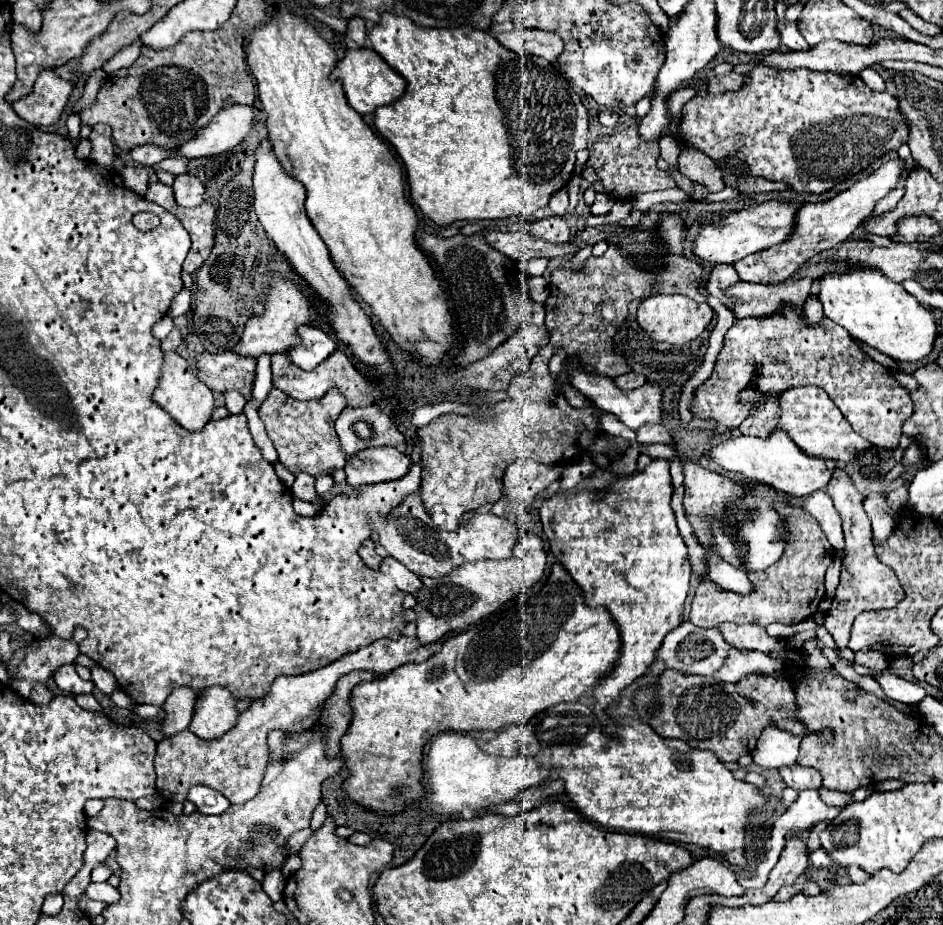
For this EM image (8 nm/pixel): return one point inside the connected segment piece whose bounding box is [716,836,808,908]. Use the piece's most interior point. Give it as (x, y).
(794, 858)

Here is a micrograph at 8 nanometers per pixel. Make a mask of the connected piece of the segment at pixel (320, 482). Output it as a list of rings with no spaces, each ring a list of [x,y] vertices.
[[[322,474],[322,476],[318,476],[318,478],[316,478],[316,492],[326,500],[326,498],[328,498],[326,494],[330,492],[332,484],[334,484],[332,476],[330,476],[330,474]]]

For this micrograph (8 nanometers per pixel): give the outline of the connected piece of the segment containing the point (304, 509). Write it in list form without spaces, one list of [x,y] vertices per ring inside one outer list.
[[[294,498],[294,510],[300,514],[300,516],[314,516],[318,506],[312,504],[312,502],[304,502],[300,498]]]

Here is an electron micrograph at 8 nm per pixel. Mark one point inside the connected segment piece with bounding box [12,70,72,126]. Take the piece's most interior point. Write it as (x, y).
(43, 106)

